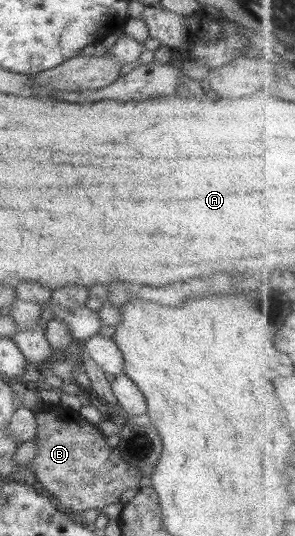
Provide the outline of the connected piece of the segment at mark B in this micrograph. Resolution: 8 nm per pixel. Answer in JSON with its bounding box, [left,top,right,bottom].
[30,405,142,513]

